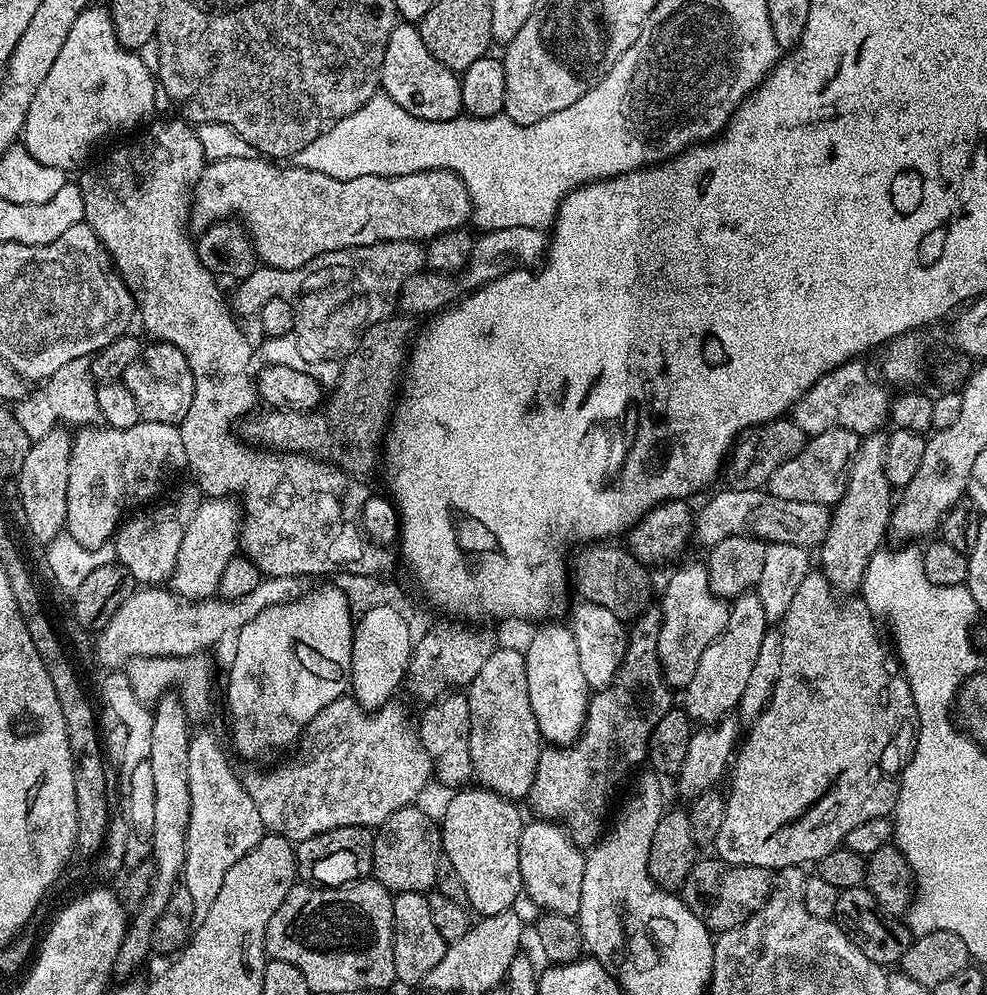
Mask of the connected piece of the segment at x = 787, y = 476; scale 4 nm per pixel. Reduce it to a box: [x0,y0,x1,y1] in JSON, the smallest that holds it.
[766,428,861,506]

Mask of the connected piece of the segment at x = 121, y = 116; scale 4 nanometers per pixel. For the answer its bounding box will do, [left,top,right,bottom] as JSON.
[22,7,158,170]

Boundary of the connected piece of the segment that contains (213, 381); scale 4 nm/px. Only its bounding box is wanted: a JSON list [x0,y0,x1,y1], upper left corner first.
[79,118,370,578]

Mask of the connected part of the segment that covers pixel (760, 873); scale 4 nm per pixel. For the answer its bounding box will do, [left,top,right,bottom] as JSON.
[678,858,773,934]

